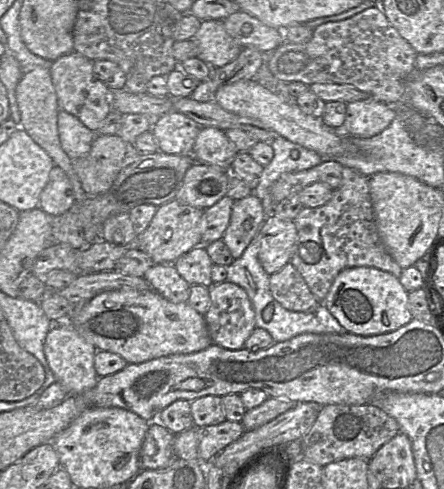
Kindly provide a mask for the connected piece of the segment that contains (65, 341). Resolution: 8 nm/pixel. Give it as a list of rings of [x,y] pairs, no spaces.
[[[68,322],[55,323],[44,341],[44,354],[56,382],[68,395],[77,395],[94,388],[99,376],[94,368],[97,348],[81,336]]]

